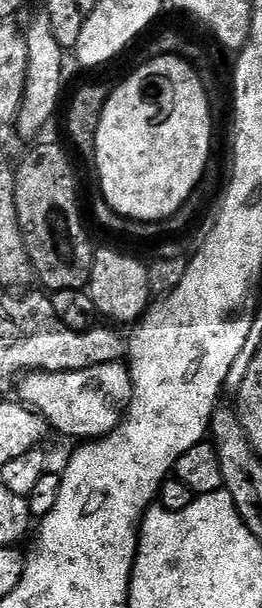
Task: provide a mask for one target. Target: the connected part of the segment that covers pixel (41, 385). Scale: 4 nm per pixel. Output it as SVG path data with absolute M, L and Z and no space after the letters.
M122 362L93 365L77 371L33 371L22 376L17 383L18 402L39 412L52 432L60 431L71 439L79 439L75 441L102 439L117 429L131 402L131 393L131 373Z

